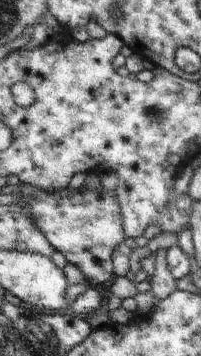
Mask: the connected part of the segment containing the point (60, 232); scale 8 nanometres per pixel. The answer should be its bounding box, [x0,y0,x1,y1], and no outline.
[21,184,127,286]

